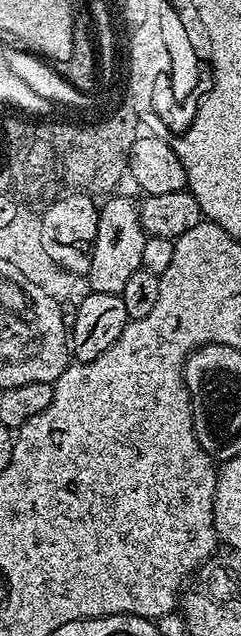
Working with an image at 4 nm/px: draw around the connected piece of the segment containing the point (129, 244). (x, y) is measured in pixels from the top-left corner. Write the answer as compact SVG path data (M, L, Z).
M112 196L107 206L99 209L99 226L95 245L91 253L90 288L96 293L122 294L125 283L129 283L129 275L143 268L141 250L145 247L148 234L144 233L139 221L139 210L133 204Z

